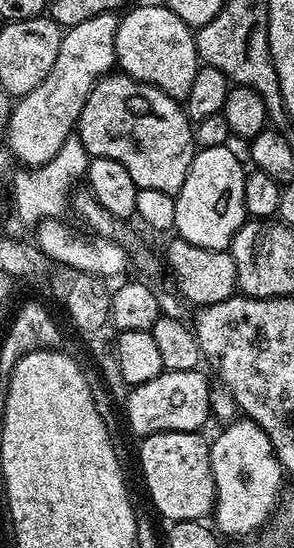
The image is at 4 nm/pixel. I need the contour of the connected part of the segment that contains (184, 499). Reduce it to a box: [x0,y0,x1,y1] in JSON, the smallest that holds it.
[139,431,215,521]

